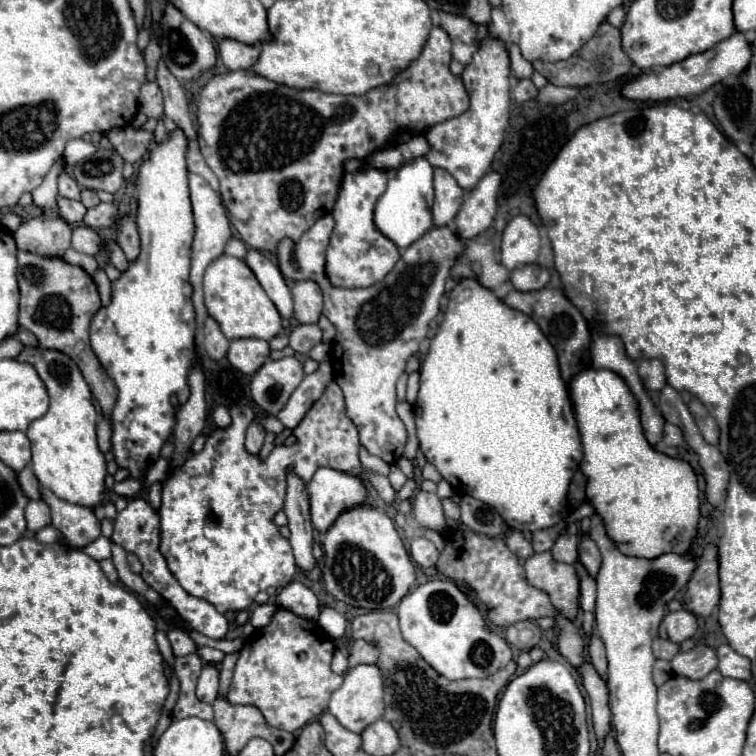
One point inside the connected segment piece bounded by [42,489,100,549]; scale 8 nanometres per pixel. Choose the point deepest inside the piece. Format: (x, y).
(78, 524)

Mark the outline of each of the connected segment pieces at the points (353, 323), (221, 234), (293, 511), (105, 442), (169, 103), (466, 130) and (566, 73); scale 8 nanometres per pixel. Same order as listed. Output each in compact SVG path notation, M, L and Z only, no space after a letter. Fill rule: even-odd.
M324 215L296 245L290 239L282 239L276 247L278 267L288 281L310 279L320 285L324 313L336 327L332 373L344 393L346 415L360 433L360 445L366 447L370 455L392 465L402 457L408 439L406 427L396 413L396 381L440 311L444 283L464 241L458 239L450 227L432 227L406 249L384 281L366 289L340 289L332 287L324 273L324 253L332 229L334 217ZM292 253L296 255L298 269L290 265Z
M190 173L188 175L190 181L190 199L192 199L192 209L194 209L194 223L196 223L196 235L194 235L194 243L192 243L192 269L190 269L190 281L194 285L194 307L196 307L196 321L198 321L198 329L202 329L202 323L206 319L206 307L204 307L204 299L202 299L202 275L204 269L224 253L224 245L226 241L232 237L230 231L230 221L226 217L226 209L222 205L220 195L208 185L208 181L200 175Z
M286 469L286 497L284 497L284 513L288 517L288 529L290 529L290 545L294 549L296 565L302 571L310 571L314 567L312 557L312 541L314 541L314 529L308 513L308 493L306 483L294 473L294 469Z
M18 251L18 287L20 287L20 315L18 325L32 331L38 337L42 349L56 349L66 353L82 371L86 383L96 395L104 419L98 423L98 447L102 453L110 451L110 411L118 399L114 381L104 373L98 359L94 357L88 341L90 317L100 307L100 295L92 277L82 269L66 263L64 259L40 257L34 253Z
M162 59L158 61L156 83L164 95L164 115L170 117L178 127L182 127L188 139L196 139L196 129L190 117L186 91L182 89L182 83L166 69L166 63Z
M488 33L478 41L478 51L472 55L472 61L466 65L460 77L470 95L470 109L460 117L442 121L426 131L426 139L432 147L426 159L430 165L442 165L458 181L460 187L470 191L490 169L490 163L500 149L504 131L508 127L510 57L506 53L506 43Z
M604 21L598 27L596 35L574 57L570 57L566 61L554 61L554 63L550 63L550 61L534 61L532 65L552 85L580 85L582 87L582 85L590 85L594 81L600 81L600 83L616 81L618 77L622 77L622 75L626 75L630 71L632 61L620 47L620 31Z

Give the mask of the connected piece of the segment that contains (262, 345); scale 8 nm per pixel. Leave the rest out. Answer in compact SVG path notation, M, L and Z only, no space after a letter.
M234 339L230 341L228 361L244 375L254 375L268 359L270 347L264 339Z

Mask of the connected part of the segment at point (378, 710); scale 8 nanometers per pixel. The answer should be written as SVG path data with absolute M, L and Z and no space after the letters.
M356 665L344 675L344 683L340 689L336 689L330 697L328 711L352 733L362 733L362 729L376 719L382 717L384 713L384 687L382 687L382 677L380 669L376 665Z

